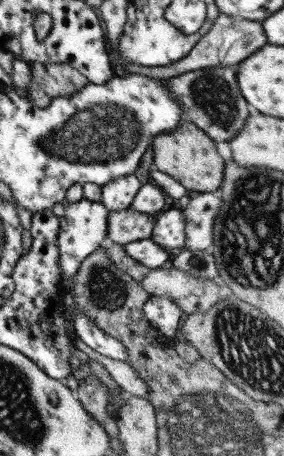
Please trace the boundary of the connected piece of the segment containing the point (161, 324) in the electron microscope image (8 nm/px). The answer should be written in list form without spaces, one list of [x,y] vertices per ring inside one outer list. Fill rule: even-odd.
[[[148,295],[142,306],[144,320],[147,321],[159,334],[174,341],[179,335],[179,320],[181,309],[165,296]]]

